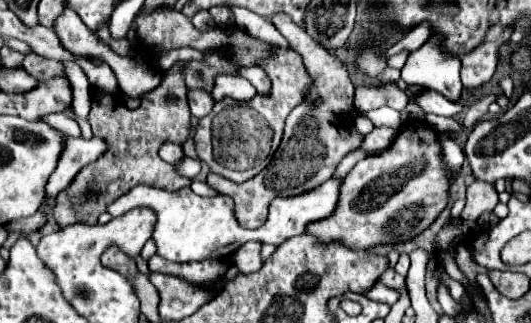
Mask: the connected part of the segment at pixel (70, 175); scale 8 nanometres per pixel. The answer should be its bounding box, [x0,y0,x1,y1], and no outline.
[45,137,107,201]

